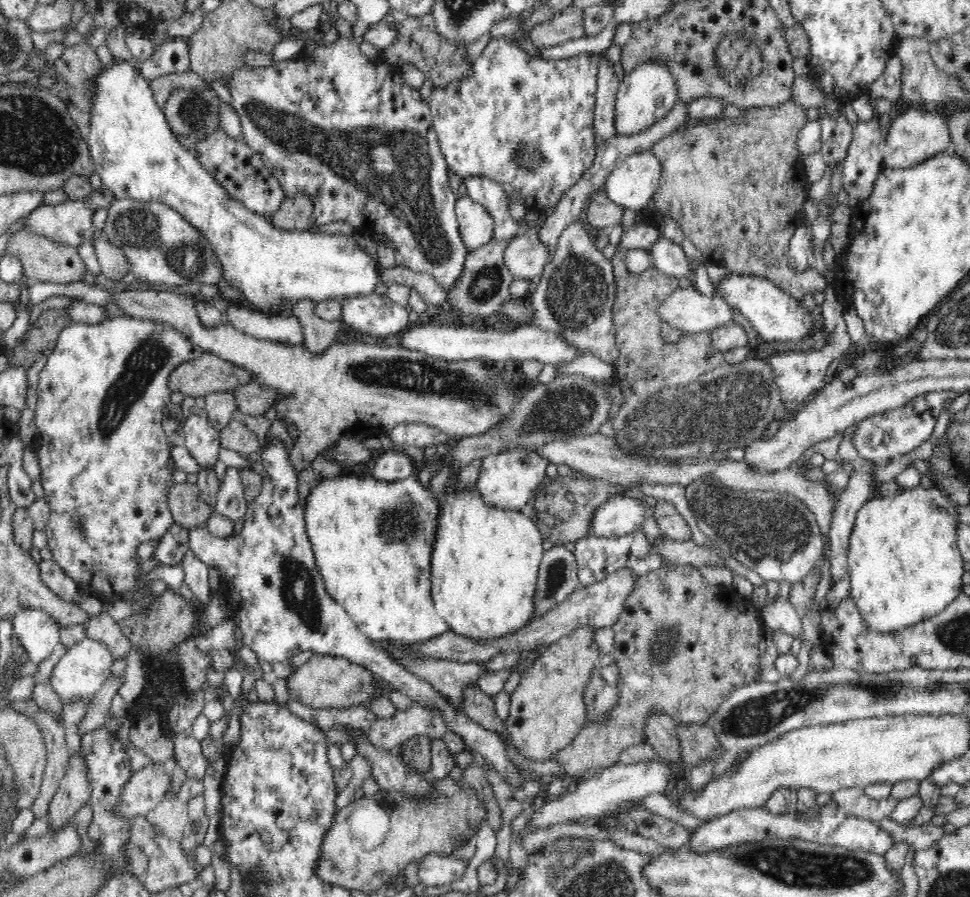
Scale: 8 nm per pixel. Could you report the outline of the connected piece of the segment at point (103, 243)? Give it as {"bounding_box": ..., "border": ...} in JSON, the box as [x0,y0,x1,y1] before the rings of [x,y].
{"bounding_box":[91,235,131,282],"border":[[[101,235],[91,242],[93,243],[101,273],[108,280],[122,282],[124,276],[131,271],[131,266],[128,264],[127,258],[124,256],[123,251],[120,250],[120,247],[111,242],[107,235]]]}

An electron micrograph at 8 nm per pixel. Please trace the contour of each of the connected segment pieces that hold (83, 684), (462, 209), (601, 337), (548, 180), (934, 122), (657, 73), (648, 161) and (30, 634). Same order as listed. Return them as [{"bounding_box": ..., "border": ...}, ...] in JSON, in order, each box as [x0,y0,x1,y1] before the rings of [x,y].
[{"bounding_box":[49,637,114,703],"border":[[[85,637],[74,646],[67,648],[66,653],[54,666],[49,679],[52,690],[63,703],[78,702],[78,698],[91,697],[102,689],[102,686],[110,678],[113,661],[114,655],[103,639]]]},{"bounding_box":[455,196,495,253],"border":[[[460,196],[456,202],[455,213],[468,253],[488,244],[493,238],[495,227],[491,214],[478,202],[468,196]]]},{"bounding_box":[528,215,619,364],"border":[[[580,215],[561,231],[554,254],[545,264],[528,306],[533,312],[534,324],[540,326],[540,330],[557,334],[566,340],[565,344],[576,348],[576,352],[590,353],[614,364],[619,356],[612,314],[616,296],[615,273],[610,259],[602,256],[586,229],[584,215]]]},{"bounding_box":[429,37,602,212],"border":[[[507,37],[493,38],[478,59],[470,66],[471,71],[456,82],[447,84],[445,87],[434,87],[429,100],[431,121],[433,129],[437,132],[441,151],[443,152],[447,167],[458,178],[464,175],[483,175],[491,178],[501,185],[505,195],[510,201],[524,204],[530,212],[544,212],[548,207],[555,207],[560,200],[570,194],[572,186],[582,178],[590,168],[598,150],[593,148],[593,107],[595,106],[595,94],[597,91],[597,69],[601,66],[602,56],[594,52],[580,54],[568,54],[568,58],[538,58],[530,57],[517,42],[507,40]]]},{"bounding_box":[881,107,953,169],"border":[[[911,107],[904,114],[892,119],[881,153],[884,168],[904,169],[928,161],[946,150],[953,150],[953,147],[944,115],[932,109]]]},{"bounding_box":[614,63,678,137],"border":[[[645,63],[625,72],[622,80],[619,80],[614,106],[617,136],[630,137],[648,129],[666,117],[678,101],[676,84],[673,84],[673,78],[664,65]]]},{"bounding_box":[605,149,662,211],"border":[[[651,149],[626,156],[605,180],[608,199],[624,209],[640,211],[653,198],[662,169]]]},{"bounding_box":[11,608,60,665],"border":[[[37,608],[19,610],[11,618],[13,634],[25,650],[24,659],[39,665],[60,642],[60,626],[46,611]]]}]

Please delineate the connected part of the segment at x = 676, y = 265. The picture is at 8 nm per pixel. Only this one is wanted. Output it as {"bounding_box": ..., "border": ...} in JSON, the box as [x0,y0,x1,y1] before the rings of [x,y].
{"bounding_box":[648,238,690,277],"border":[[[660,238],[648,251],[651,254],[652,266],[655,266],[658,272],[675,277],[688,274],[690,258],[686,256],[680,244],[671,239]]]}

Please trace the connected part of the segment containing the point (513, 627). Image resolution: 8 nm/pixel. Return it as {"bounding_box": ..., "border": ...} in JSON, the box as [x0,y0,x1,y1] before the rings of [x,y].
{"bounding_box":[430,486,544,639],"border":[[[452,486],[452,492],[442,498],[442,514],[437,512],[438,528],[432,546],[432,556],[430,558],[430,596],[434,602],[434,610],[444,620],[444,624],[450,628],[448,631],[454,631],[456,634],[462,634],[466,638],[490,639],[502,638],[508,634],[514,634],[522,626],[532,621],[534,614],[534,592],[536,592],[536,578],[538,578],[538,568],[542,562],[544,550],[542,549],[543,536],[536,527],[535,522],[521,511],[508,510],[506,507],[491,506],[486,499],[479,493],[478,487],[472,490],[462,490],[458,492]]]}

